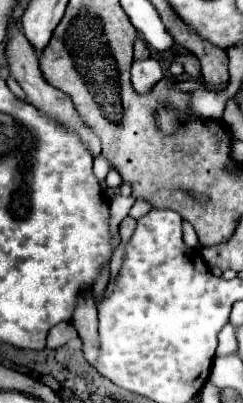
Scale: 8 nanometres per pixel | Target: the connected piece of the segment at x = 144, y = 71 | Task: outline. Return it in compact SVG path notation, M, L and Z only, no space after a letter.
M154 58L136 60L132 64L132 86L140 94L150 92L154 88L154 84L160 82L162 76L164 76L162 68L160 68L160 64Z

